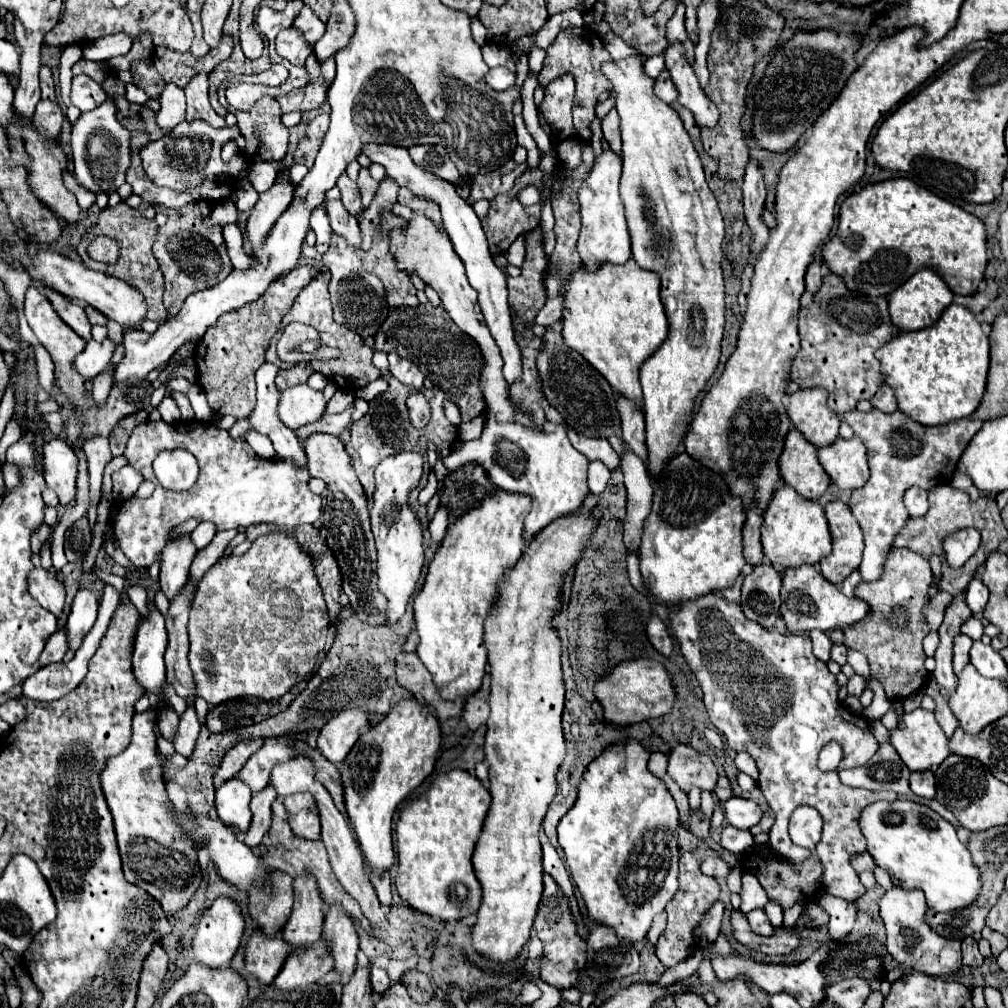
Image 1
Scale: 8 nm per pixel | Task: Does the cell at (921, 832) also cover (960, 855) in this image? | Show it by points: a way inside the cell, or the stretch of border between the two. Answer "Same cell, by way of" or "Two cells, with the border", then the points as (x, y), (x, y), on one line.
Same cell, by way of (933, 848)

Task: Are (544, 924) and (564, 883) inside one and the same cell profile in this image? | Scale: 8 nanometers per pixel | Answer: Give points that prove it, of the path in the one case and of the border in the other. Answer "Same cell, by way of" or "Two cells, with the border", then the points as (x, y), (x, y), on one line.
Two cells, with the border (544, 872), (551, 875), (559, 884), (560, 890), (563, 890), (564, 894), (567, 895), (578, 925), (579, 935), (585, 939)

